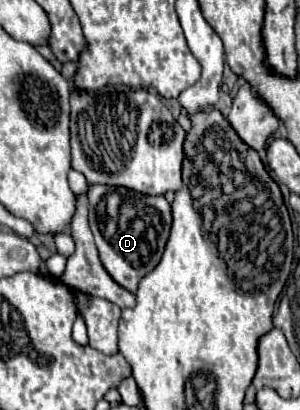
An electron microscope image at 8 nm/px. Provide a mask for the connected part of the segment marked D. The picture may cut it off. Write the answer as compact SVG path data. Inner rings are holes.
M103 184L89 186L87 196L89 226L93 230L101 262L117 284L121 284L129 292L135 292L139 280L159 264L165 252L173 222L171 204L165 200L165 196L145 196L129 188L115 188ZM111 218L115 218L115 224L111 224Z

